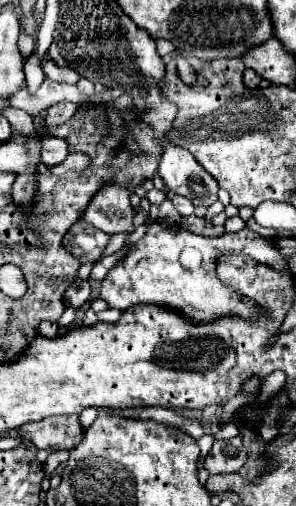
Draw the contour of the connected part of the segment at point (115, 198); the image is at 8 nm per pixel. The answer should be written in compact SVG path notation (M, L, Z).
M109 185L109 189L101 189L97 197L85 209L85 221L95 225L97 229L115 235L115 233L131 233L135 211L129 201L129 193L125 189L117 189Z

